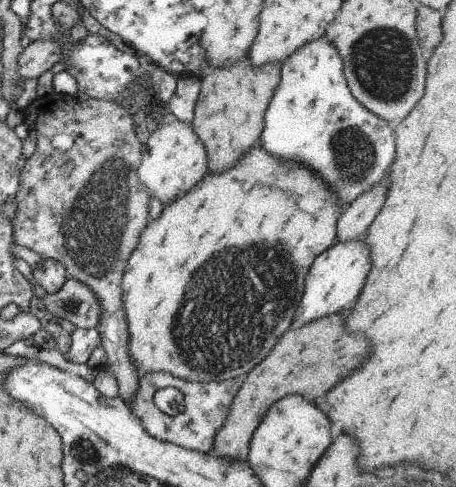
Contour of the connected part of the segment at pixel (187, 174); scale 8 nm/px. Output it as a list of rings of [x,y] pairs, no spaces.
[[[177,118],[171,122],[163,121],[149,134],[143,147],[141,160],[136,170],[137,178],[139,178],[139,183],[149,190],[150,199],[155,198],[162,205],[181,198],[181,194],[187,194],[206,174],[205,146],[199,142],[191,125],[191,123],[179,122]]]

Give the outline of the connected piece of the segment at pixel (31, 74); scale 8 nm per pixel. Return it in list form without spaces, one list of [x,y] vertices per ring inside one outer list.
[[[33,40],[19,54],[17,58],[17,74],[19,82],[16,84],[21,91],[22,83],[27,78],[37,78],[47,71],[55,62],[59,62],[61,46],[55,40]]]

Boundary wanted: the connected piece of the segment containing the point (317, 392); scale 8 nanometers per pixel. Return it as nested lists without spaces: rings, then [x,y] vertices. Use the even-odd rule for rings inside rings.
[[[335,312],[299,328],[286,330],[278,338],[271,352],[245,374],[247,378],[233,396],[229,414],[225,416],[221,430],[217,430],[209,453],[228,460],[246,460],[251,435],[269,406],[289,394],[323,396],[367,356],[367,342],[361,334],[345,334],[341,326],[343,318],[345,316],[341,312]],[[339,338],[343,338],[343,342]]]

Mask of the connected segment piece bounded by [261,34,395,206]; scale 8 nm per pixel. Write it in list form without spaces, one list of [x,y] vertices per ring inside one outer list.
[[[321,34],[317,40],[305,42],[293,50],[280,65],[280,77],[264,114],[265,126],[261,132],[261,148],[277,160],[299,162],[311,168],[323,184],[337,196],[337,202],[346,206],[369,186],[379,184],[393,160],[393,130],[388,122],[371,114],[349,92],[343,78],[343,62],[339,52],[329,44],[329,38]]]

